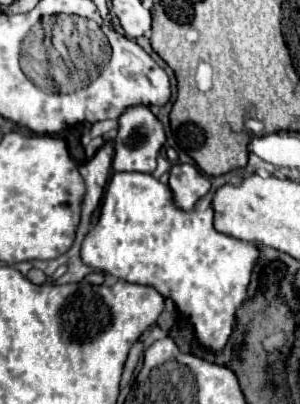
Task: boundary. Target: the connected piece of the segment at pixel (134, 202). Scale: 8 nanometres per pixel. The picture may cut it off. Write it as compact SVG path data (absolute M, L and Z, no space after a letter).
M114 173L104 201L100 209L100 219L96 227L84 237L80 257L82 263L110 273L116 279L138 283L138 285L150 285L154 287L162 297L172 297L176 303L176 309L180 315L188 317L188 311L192 315L192 327L194 337L200 347L204 347L210 353L220 353L228 337L234 329L234 315L238 307L248 299L246 291L250 285L250 277L254 267L258 265L260 251L256 243L240 241L236 237L224 235L214 229L214 209L208 207L204 211L182 211L174 203L172 189L166 183L160 183L152 175L144 173Z

